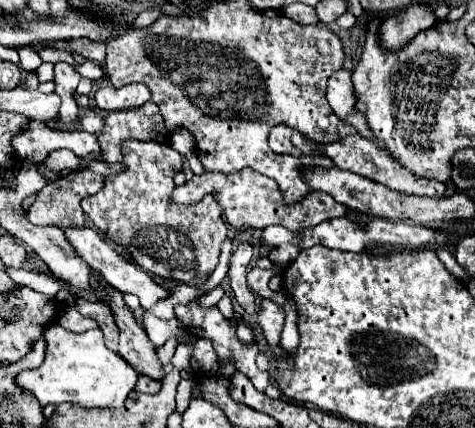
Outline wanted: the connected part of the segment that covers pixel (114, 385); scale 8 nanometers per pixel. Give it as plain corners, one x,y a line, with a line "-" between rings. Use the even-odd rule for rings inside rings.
60,325
46,329
46,359
40,369
24,371
18,375
18,385
32,391
40,405
48,403
78,403
82,407
122,407
128,393
134,389
138,373
114,351
104,345
100,329
86,333
70,333

